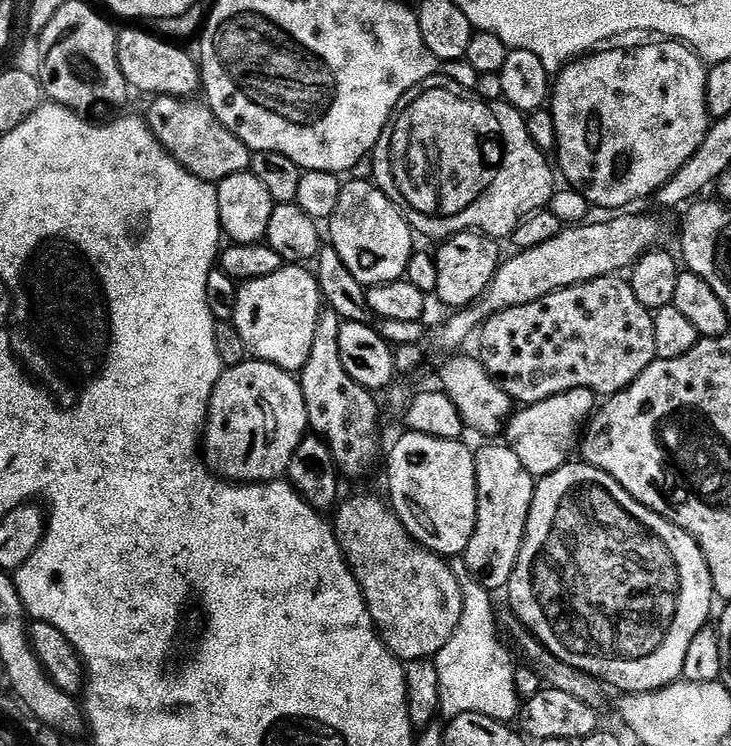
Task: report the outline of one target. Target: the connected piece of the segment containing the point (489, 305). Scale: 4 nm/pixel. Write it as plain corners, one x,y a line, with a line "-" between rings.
616,214
613,220
604,220
601,224
585,222
579,226
561,227
560,233
546,242
542,242
533,248
517,251
517,256
512,256
503,261
496,269
490,286
483,296
475,304
451,313
452,316
436,332
436,344
440,348
452,348
448,350
460,350
468,340
468,335
475,333
483,325
484,321
494,312
505,312
507,308
522,310
530,302
538,302
538,298
546,298
546,294
557,292
560,288
569,288
575,284
581,284
587,280
602,276
615,276
621,270
628,268
632,263
639,261
648,252
657,247
656,224
648,216
624,216
628,214

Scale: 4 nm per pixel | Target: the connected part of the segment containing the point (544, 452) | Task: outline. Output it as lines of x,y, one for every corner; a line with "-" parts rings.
579,388
563,392
554,398
546,398
513,411
502,436
514,454
518,454
518,459
522,461
522,466
526,466
529,474
534,478
543,478
554,474
554,470
573,459
578,441
597,408
598,397
590,390

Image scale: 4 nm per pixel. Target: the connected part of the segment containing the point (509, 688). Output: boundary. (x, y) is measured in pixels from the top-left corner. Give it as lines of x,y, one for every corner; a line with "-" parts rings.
472,578
465,579
462,587
464,609
460,625
450,642
446,642
444,649
434,658
440,687
439,711
445,712
448,718
469,712
501,722
515,721
522,707
516,690
516,668
511,654
500,641
502,636
493,609
488,609
490,593

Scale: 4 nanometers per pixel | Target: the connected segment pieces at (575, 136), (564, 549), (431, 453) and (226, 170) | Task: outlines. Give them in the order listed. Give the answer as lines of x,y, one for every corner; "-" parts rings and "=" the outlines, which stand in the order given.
675,38
656,43
660,44
644,44
629,52
612,47
593,51
565,64
555,77
550,93
550,127
556,132
554,160
556,156
559,175
568,179
567,187
581,192
589,205
624,210
627,204
653,197
690,162
706,138
710,117
706,106
705,61
=
596,468
596,474
592,474
592,480
582,480
578,484
568,486
568,490
560,496
560,500
556,502
556,510
554,510
554,518
548,524
548,498
552,500
554,496
548,496
548,483
543,479
536,485
536,493
532,499
530,506
530,514
526,522
526,530
524,531
524,541
520,547
518,554
518,562
514,566
514,574
510,578
506,589
507,607
511,608
512,613
524,623
530,631
535,634
542,647
550,650
550,654
555,656
559,654
560,648
562,652
568,650
568,654
576,654
576,658
586,658
586,660
594,660
596,662
596,670
594,670
594,678
607,685
609,689
614,690
614,664
634,664
636,658
648,656
650,652
658,652
664,642
672,636
672,628
676,622
676,600
678,600
678,562
698,562
698,586
696,586
696,570
682,570
682,584
684,590
694,592
694,594
684,594
686,602
690,606
690,614
694,614
694,628
702,630
709,623
708,615
712,612
712,600
714,601
714,593
712,591
712,575
708,569
706,558
702,554
702,550
698,546
698,542
690,534
686,534
686,530
682,530
678,526
674,526
674,522
670,522
666,518
662,518
654,510
650,510
646,506
642,506
635,498
626,490
622,490
622,486
610,474
606,474
602,470
=
405,431
405,436
388,456
388,496
391,511
423,548
445,558
463,557
476,525
476,458
463,439
434,438
421,432
=
158,96
151,103
146,115
148,129
190,174
209,182
219,182
230,178
230,174
251,169
252,149
245,146
226,126
222,126
207,103
178,96

